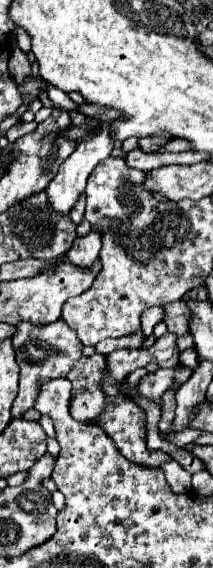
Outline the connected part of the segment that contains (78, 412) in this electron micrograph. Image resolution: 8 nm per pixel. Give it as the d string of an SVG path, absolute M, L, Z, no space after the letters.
M100 353L84 357L80 359L80 363L76 363L76 367L72 367L68 375L68 379L72 381L70 415L76 421L94 423L104 415L108 405L106 393L102 389L106 369L106 357Z

